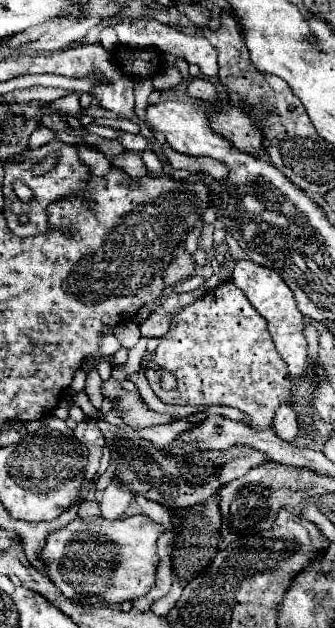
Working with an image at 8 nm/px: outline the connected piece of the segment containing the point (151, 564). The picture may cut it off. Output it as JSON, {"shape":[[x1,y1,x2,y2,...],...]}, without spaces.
{"shape":[[101,516,75,518,47,536,39,560,45,564,47,576,67,598,89,606,121,604,141,598,153,588,159,564,157,538,161,532,161,524,147,516,125,520,107,520]]}

